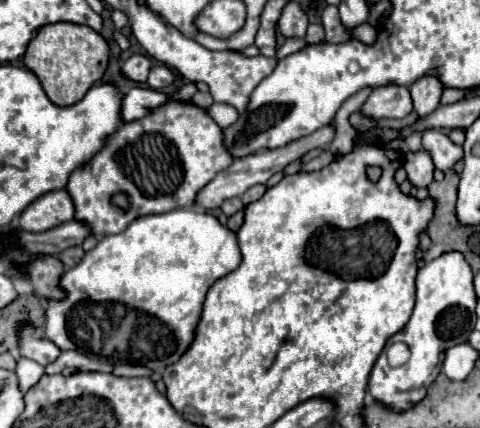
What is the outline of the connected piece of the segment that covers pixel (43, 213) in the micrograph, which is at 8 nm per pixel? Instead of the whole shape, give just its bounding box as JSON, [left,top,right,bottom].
[18,191,74,231]

